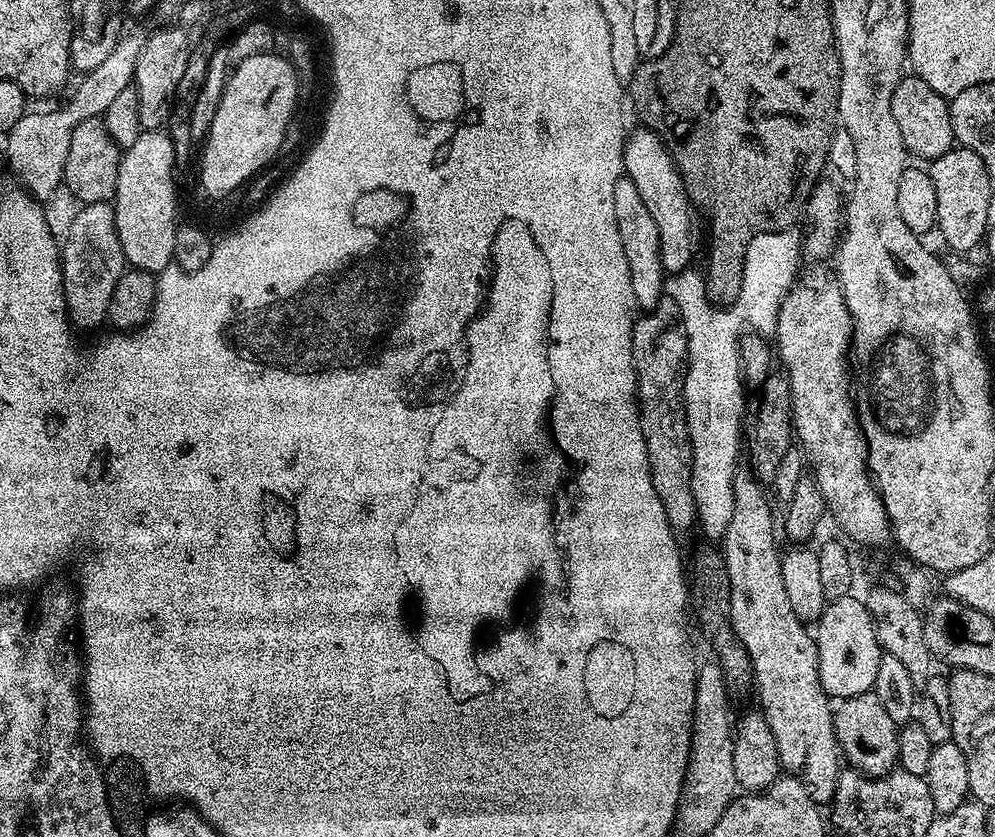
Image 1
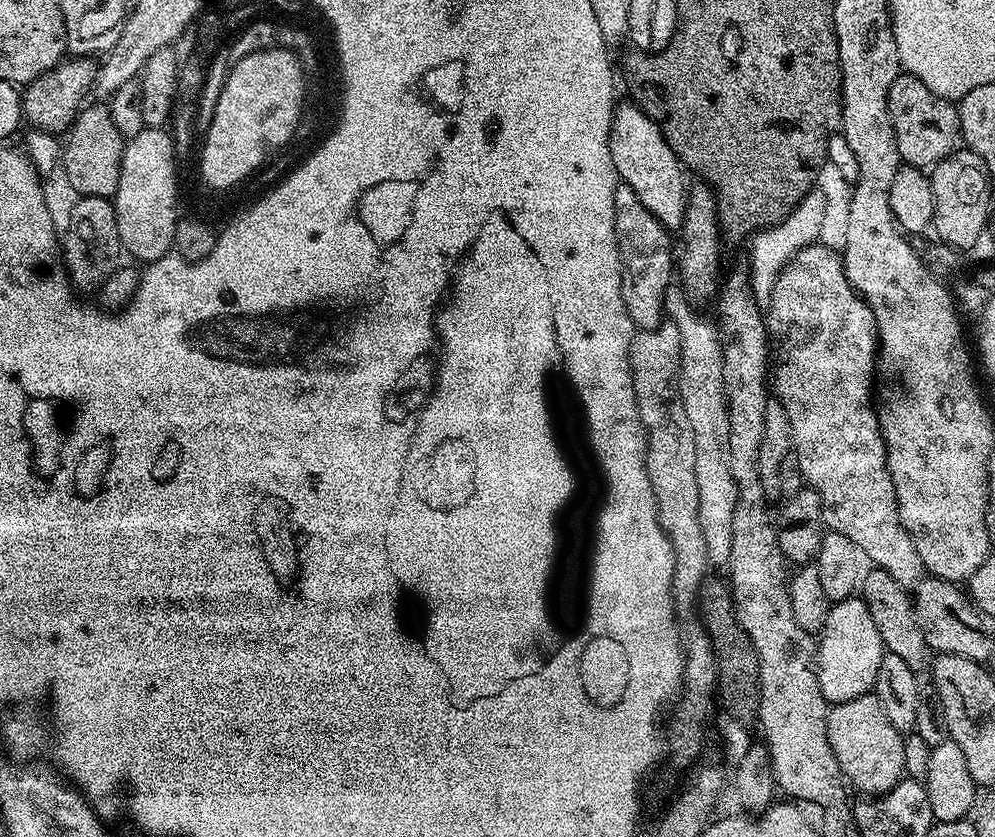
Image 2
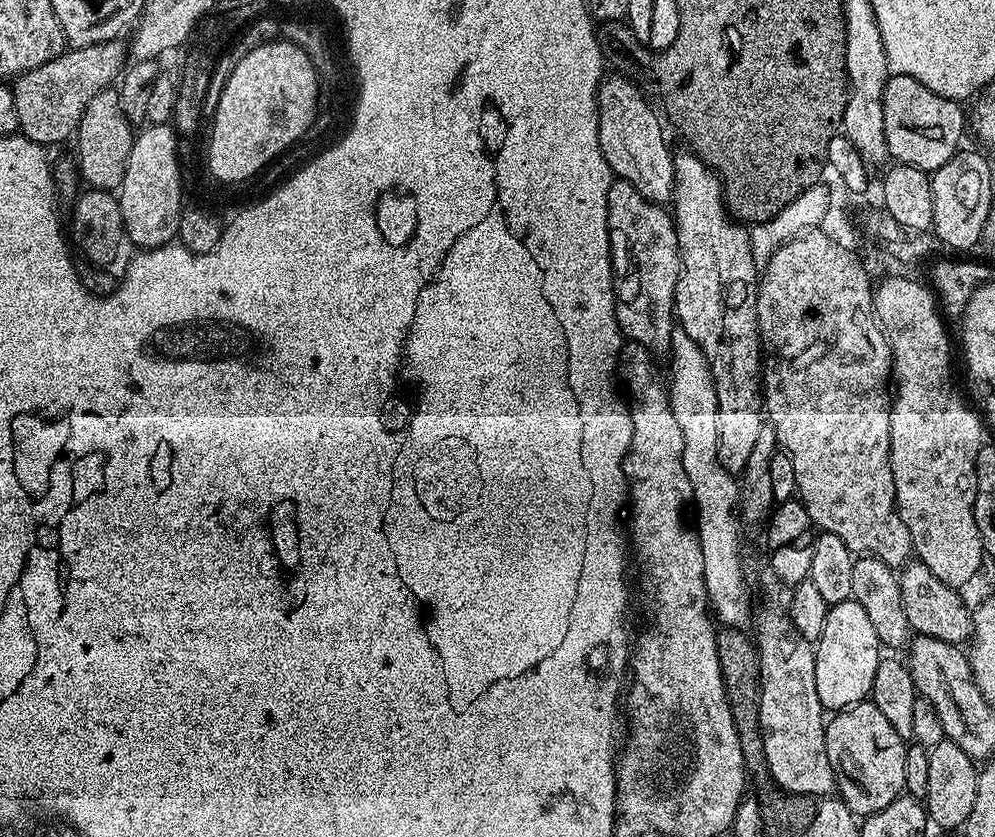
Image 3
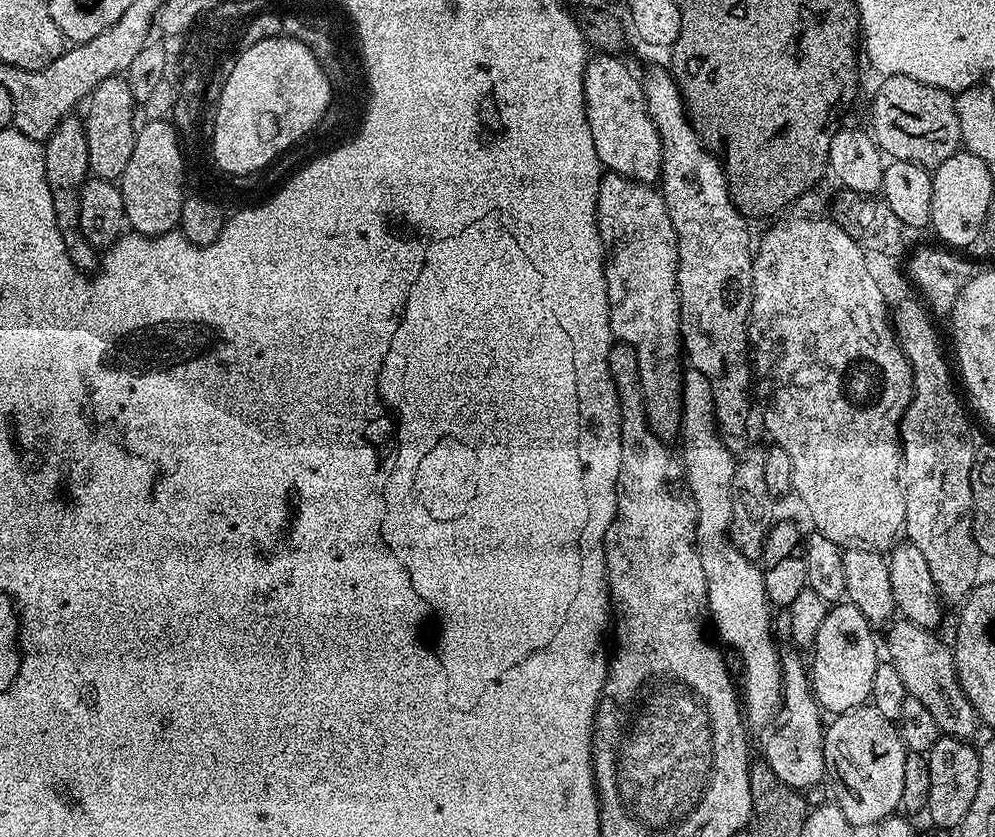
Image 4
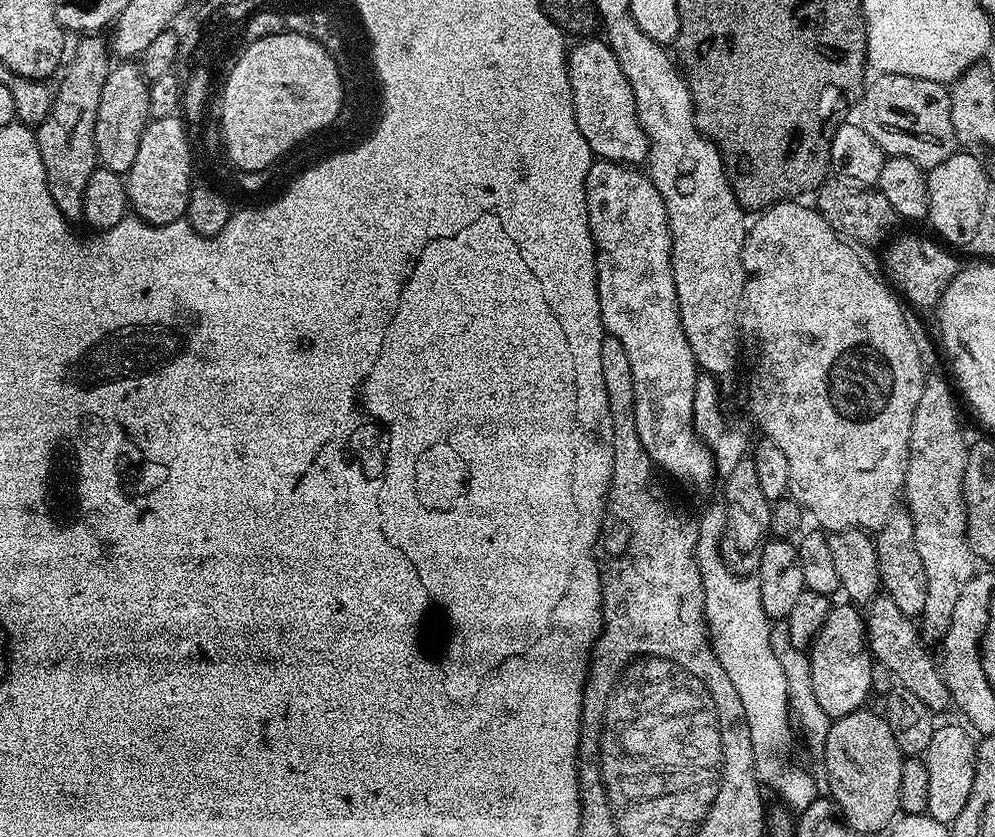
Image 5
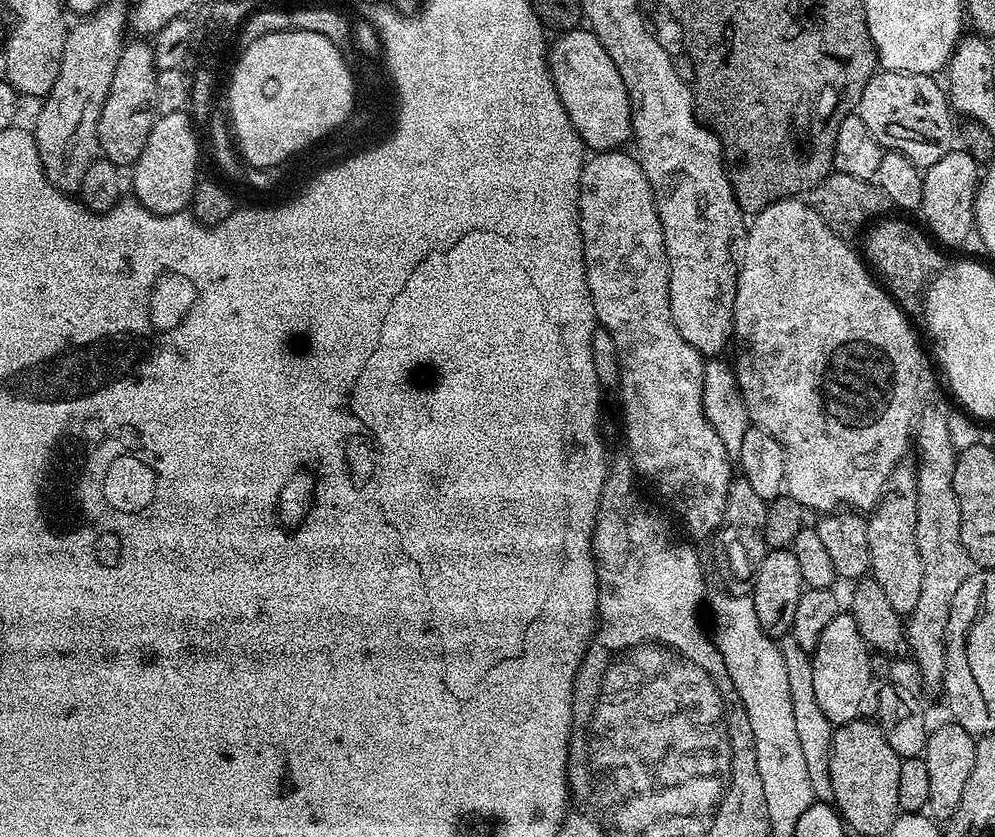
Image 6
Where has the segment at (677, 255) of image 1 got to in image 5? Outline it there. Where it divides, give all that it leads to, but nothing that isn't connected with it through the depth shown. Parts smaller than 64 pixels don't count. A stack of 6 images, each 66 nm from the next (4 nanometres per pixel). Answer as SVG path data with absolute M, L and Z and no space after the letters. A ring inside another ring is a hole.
M584 38L568 53L568 77L574 98L574 114L593 157L615 164L640 166L648 158L648 136L638 122L634 90L618 66L618 58L603 39Z

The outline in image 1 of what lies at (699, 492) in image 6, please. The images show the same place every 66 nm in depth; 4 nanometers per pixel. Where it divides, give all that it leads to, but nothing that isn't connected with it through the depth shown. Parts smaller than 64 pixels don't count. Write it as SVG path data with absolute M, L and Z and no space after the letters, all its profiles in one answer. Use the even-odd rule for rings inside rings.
M627 178L614 182L614 218L618 222L618 234L622 238L622 250L626 250L626 262L630 266L630 286L634 290L636 303L641 309L651 310L660 303L664 296L664 277L666 275L658 242L658 226L654 226L654 217L650 214L650 210L646 210L646 205L638 194L638 186L634 186L634 182Z

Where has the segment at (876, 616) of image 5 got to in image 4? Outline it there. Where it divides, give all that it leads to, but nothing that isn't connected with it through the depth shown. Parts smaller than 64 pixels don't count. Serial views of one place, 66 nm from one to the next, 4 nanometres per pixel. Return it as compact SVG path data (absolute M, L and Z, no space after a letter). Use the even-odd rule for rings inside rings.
M903 618L897 619L887 632L887 659L901 675L902 686L906 686L908 695L918 698L918 702L922 702L922 706L930 710L930 715L934 718L934 722L938 722L943 735L971 741L972 735L976 732L978 717L975 706L965 692L965 685L961 683L960 676L956 672L953 649L948 644L944 645L936 637L935 631Z

